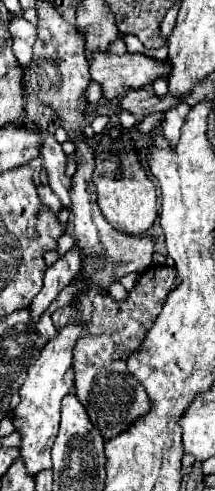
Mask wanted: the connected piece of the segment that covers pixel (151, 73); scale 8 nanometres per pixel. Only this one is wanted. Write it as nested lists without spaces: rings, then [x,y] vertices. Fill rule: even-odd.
[[[95,53],[91,59],[91,79],[103,87],[107,99],[123,97],[131,89],[143,89],[157,79],[169,77],[169,61],[159,61],[143,53]]]

